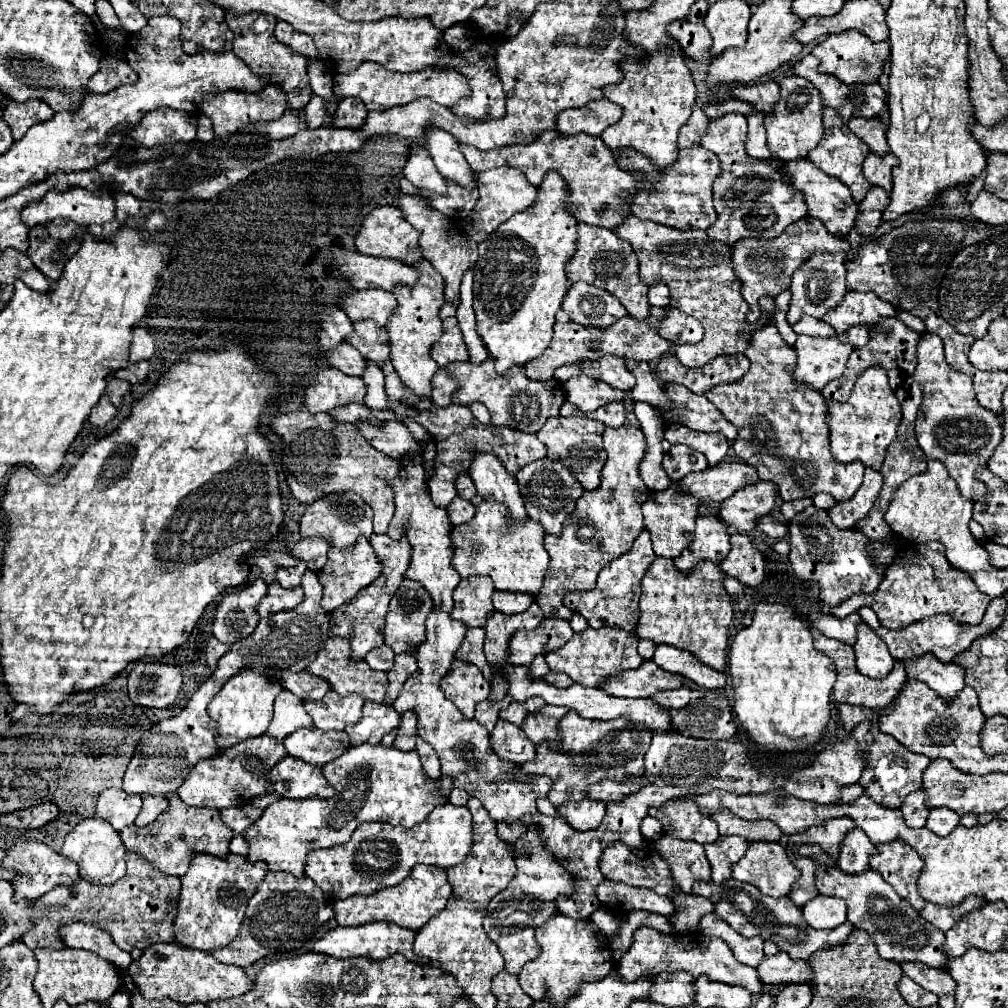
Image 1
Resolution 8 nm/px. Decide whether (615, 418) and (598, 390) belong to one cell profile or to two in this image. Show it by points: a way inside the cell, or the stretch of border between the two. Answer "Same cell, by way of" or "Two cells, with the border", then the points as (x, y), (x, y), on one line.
Two cells, with the border (586, 415), (589, 414), (591, 411), (596, 411), (597, 409), (599, 409), (599, 407), (603, 407), (603, 405), (608, 405), (612, 402), (623, 402)

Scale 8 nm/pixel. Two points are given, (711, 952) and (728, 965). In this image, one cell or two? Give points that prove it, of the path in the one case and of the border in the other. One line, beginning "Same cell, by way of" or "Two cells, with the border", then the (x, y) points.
Same cell, by way of (729, 963)

